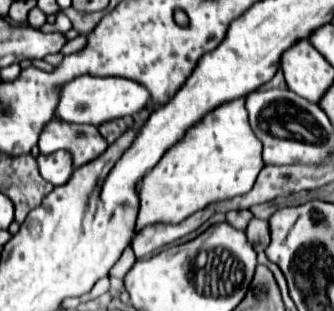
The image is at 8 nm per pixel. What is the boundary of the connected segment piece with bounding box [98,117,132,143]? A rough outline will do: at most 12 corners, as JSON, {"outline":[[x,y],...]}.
{"outline":[[132,117],[106,121],[98,131],[112,143],[132,125]]}

